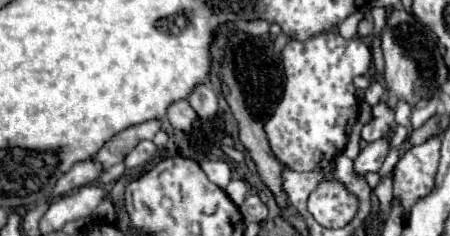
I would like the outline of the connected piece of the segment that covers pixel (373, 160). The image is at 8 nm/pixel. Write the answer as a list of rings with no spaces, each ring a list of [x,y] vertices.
[[[382,136],[380,140],[376,142],[370,142],[366,144],[362,150],[360,150],[360,156],[354,160],[354,170],[358,174],[366,174],[366,172],[378,172],[386,154],[390,150],[390,140],[388,136]]]

